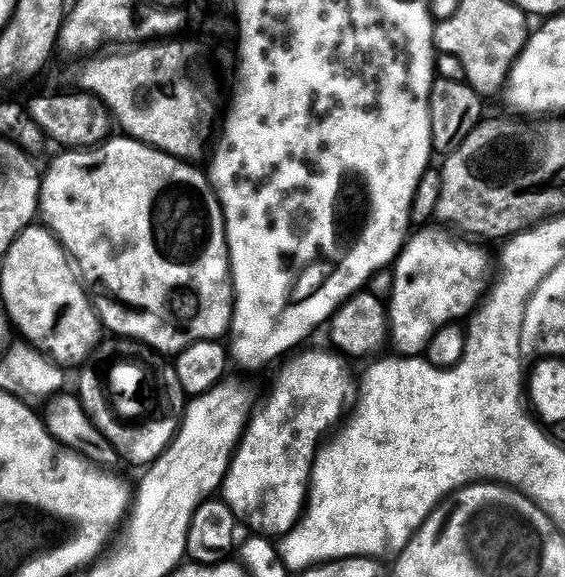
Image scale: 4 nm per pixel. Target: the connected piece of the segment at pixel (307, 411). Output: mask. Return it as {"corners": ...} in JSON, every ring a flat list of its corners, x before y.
{"corners":[[312,349,309,353,297,352,279,366,280,374,277,375,268,398,261,405,257,404,249,416,240,444,232,454,228,474,224,476,222,499,234,511,237,522,243,528,245,525,252,529,248,531,261,537,285,537,299,523,306,508,316,455,329,436,328,429,335,430,345,420,353,404,358,385,354,377,352,381,352,373,348,370,349,362,339,352,325,349]]}

